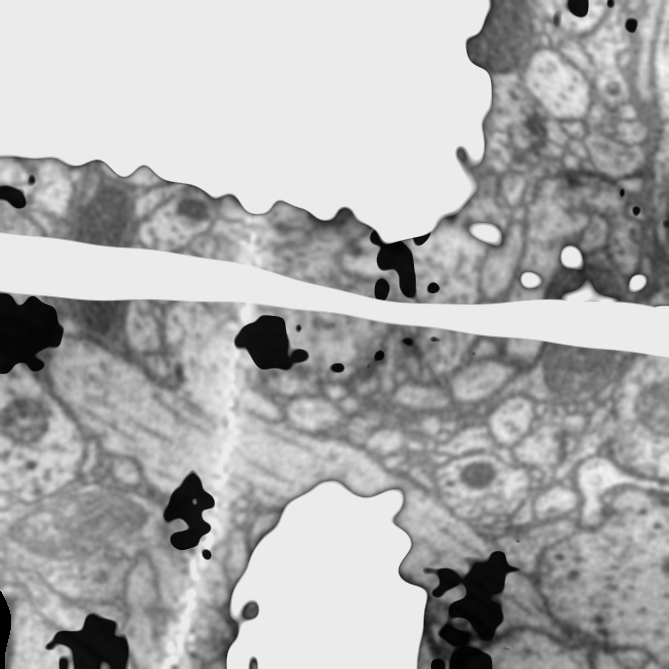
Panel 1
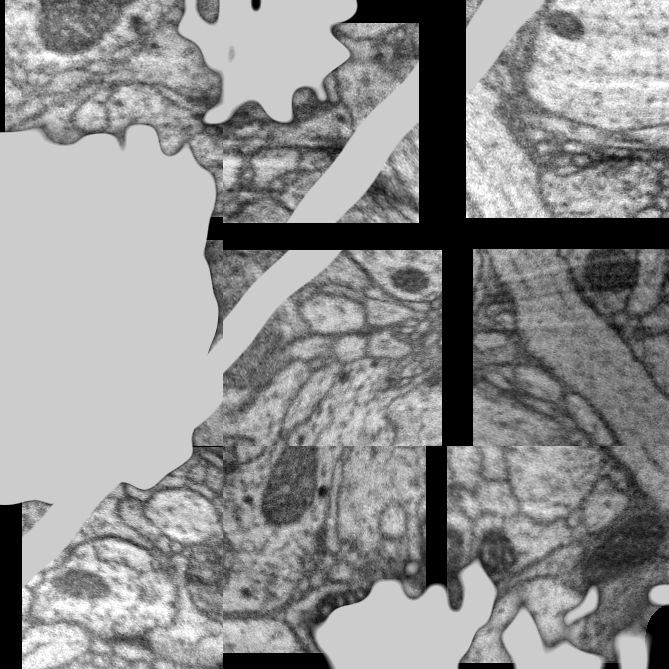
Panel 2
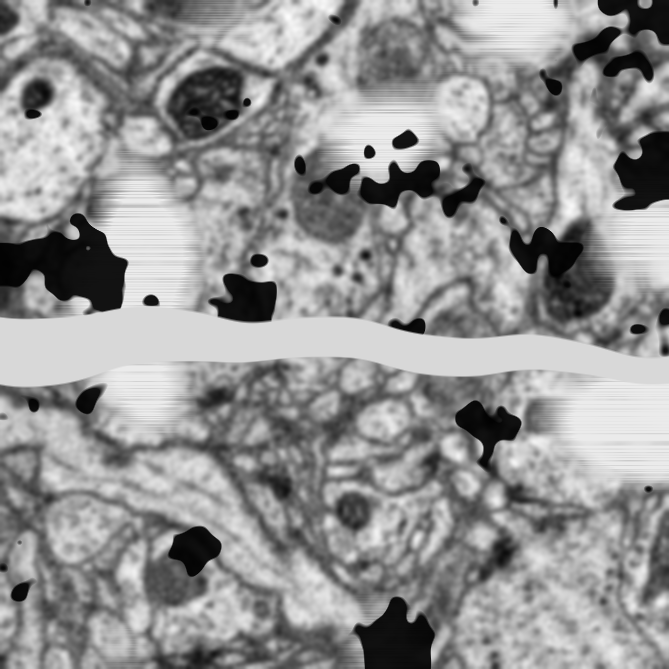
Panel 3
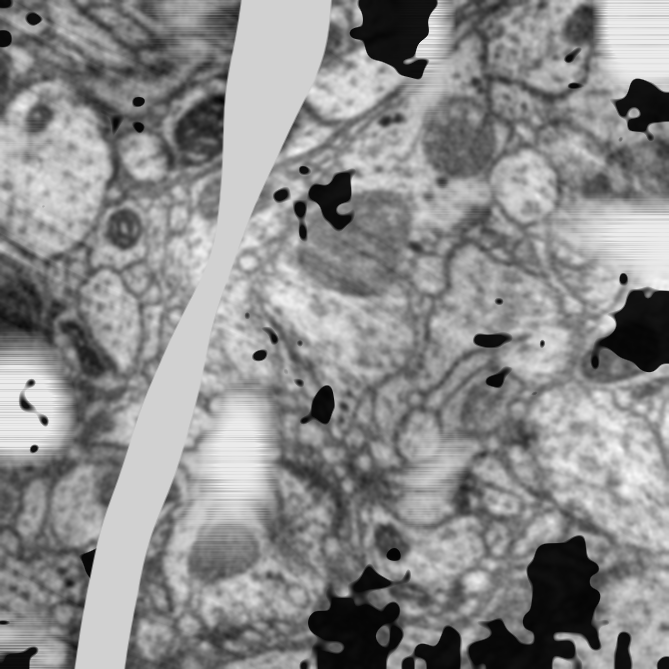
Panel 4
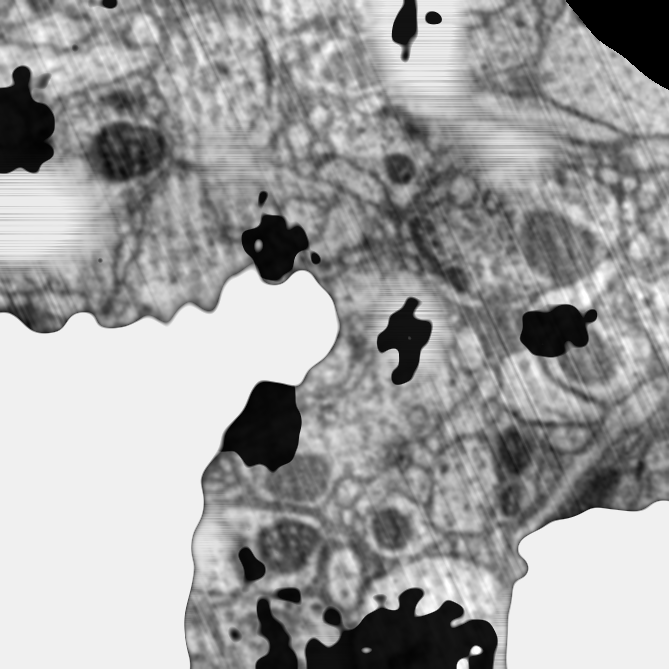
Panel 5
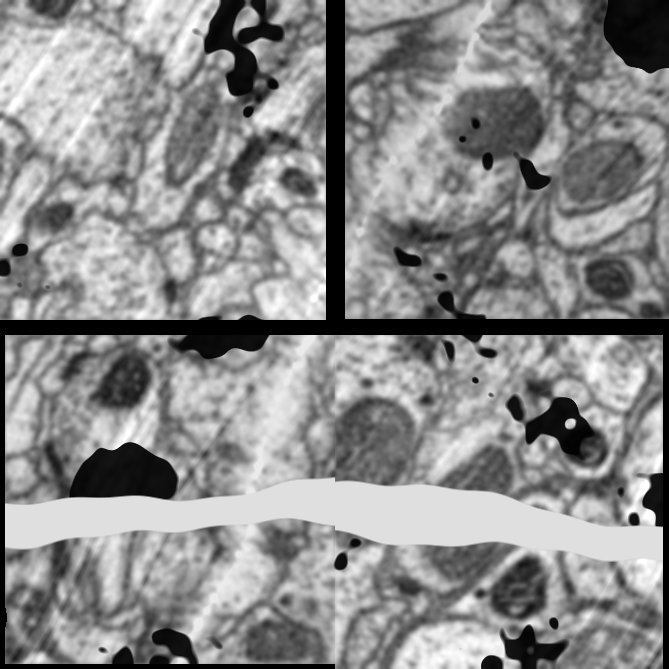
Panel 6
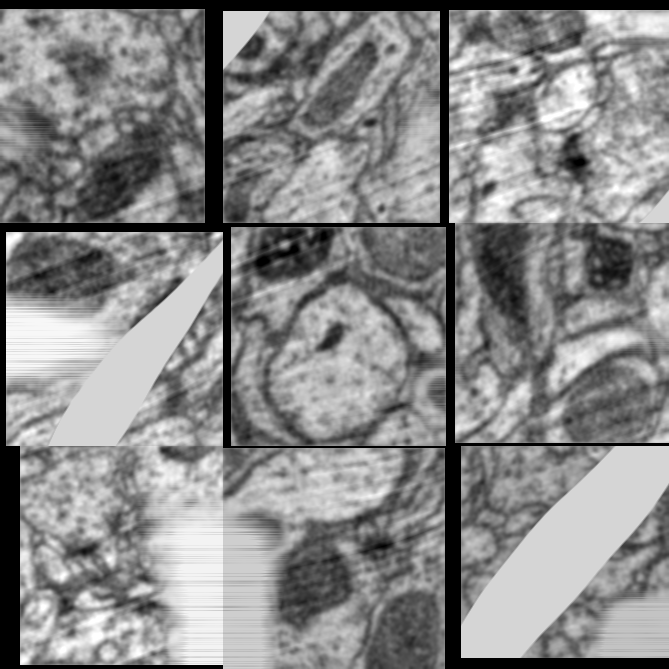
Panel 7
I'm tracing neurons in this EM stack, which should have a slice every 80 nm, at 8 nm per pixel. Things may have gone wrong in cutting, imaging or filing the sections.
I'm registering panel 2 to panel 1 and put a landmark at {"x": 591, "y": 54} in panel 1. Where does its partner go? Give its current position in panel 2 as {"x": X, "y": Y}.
{"x": 120, "y": 517}

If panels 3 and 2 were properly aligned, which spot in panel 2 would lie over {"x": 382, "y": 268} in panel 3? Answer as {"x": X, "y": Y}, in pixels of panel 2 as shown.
{"x": 289, "y": 442}

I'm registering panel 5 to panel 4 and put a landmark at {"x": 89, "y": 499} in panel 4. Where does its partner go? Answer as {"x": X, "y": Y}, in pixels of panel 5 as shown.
{"x": 602, "y": 356}

